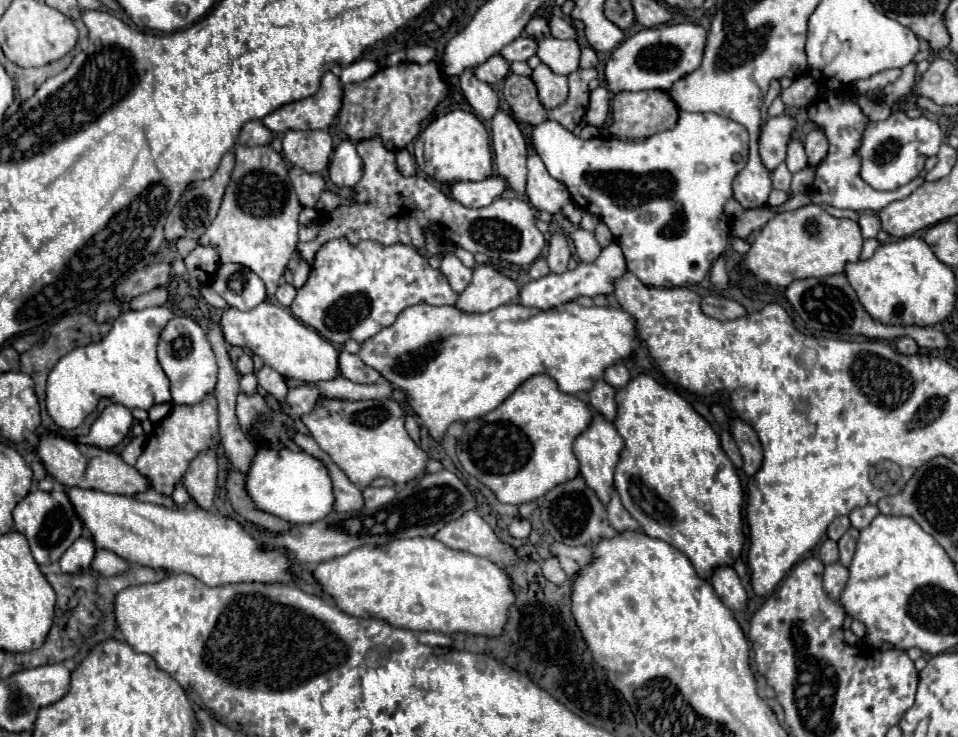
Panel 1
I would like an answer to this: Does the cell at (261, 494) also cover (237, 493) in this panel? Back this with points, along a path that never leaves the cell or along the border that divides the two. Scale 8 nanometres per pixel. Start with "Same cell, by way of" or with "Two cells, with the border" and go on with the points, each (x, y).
Two cells, with the border (246, 475), (246, 490), (252, 497), (254, 504), (260, 510), (269, 512), (296, 526)

